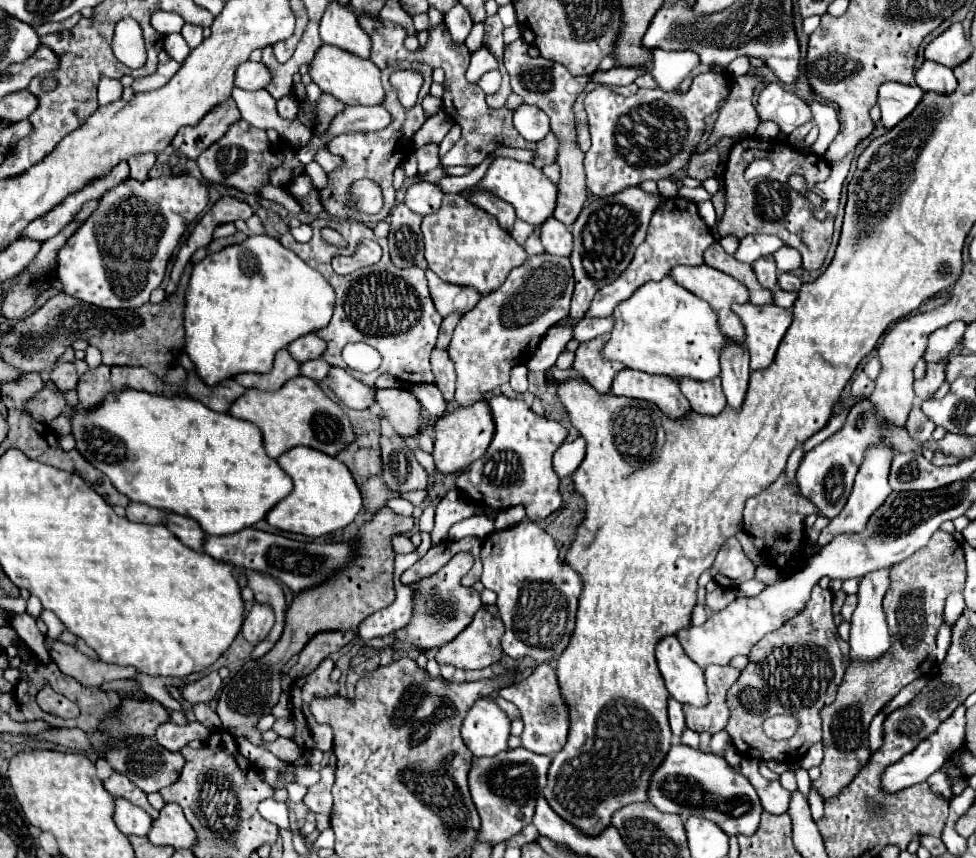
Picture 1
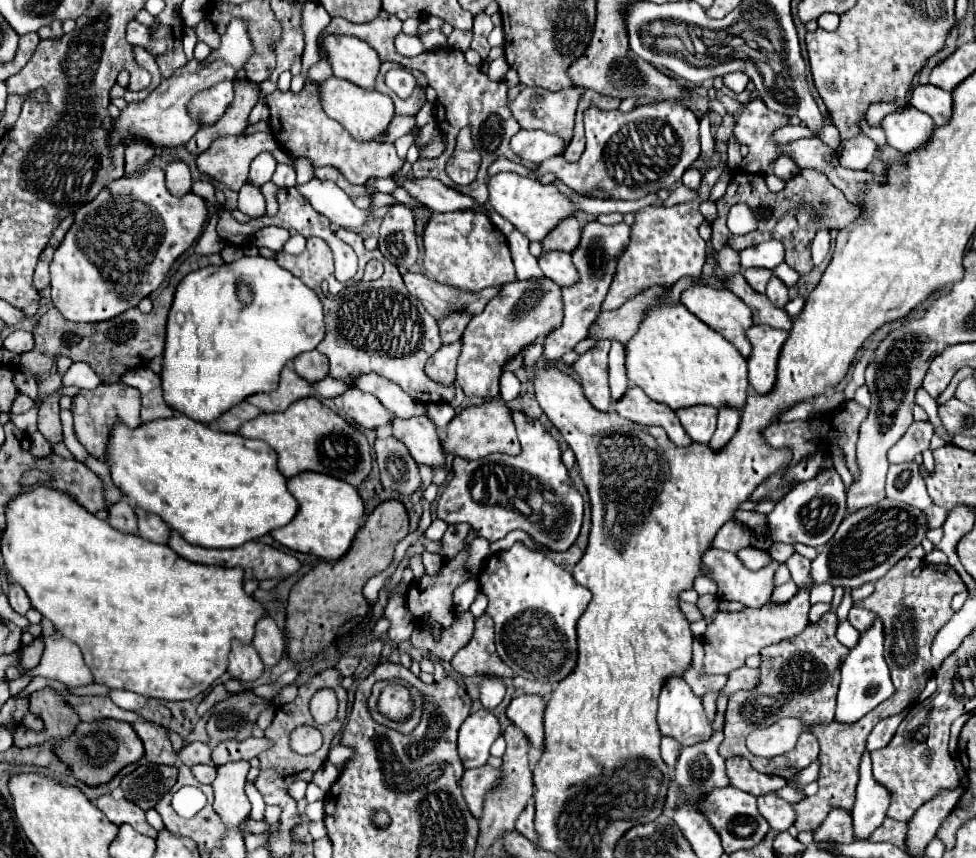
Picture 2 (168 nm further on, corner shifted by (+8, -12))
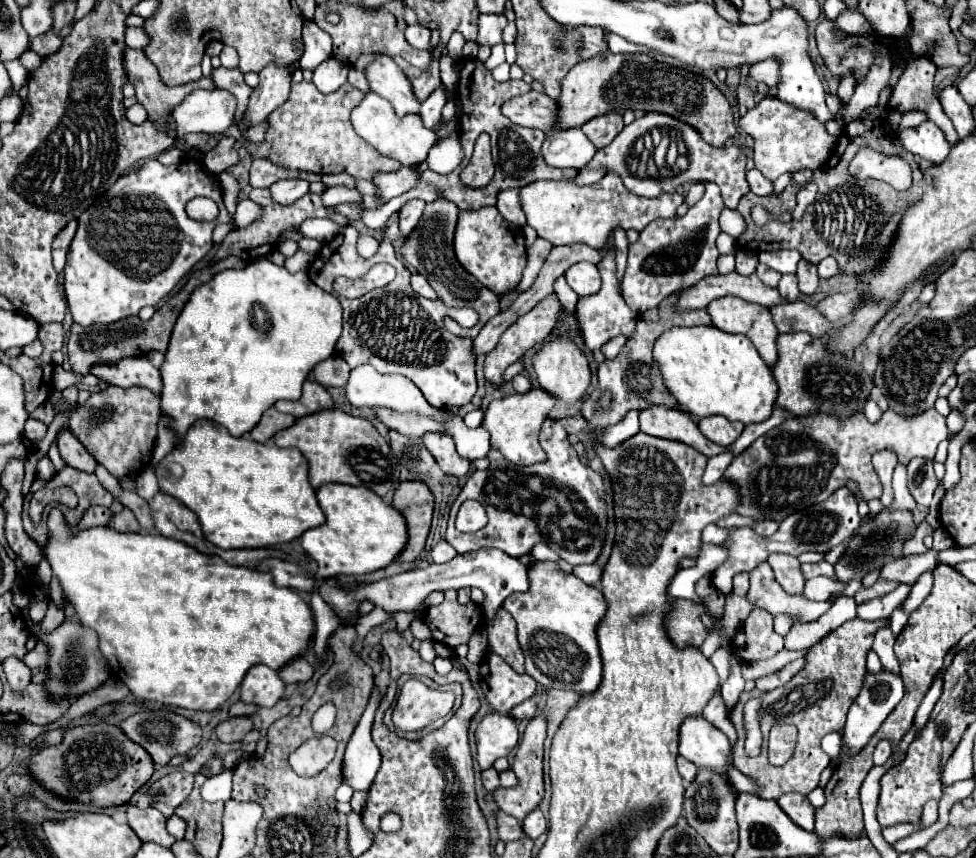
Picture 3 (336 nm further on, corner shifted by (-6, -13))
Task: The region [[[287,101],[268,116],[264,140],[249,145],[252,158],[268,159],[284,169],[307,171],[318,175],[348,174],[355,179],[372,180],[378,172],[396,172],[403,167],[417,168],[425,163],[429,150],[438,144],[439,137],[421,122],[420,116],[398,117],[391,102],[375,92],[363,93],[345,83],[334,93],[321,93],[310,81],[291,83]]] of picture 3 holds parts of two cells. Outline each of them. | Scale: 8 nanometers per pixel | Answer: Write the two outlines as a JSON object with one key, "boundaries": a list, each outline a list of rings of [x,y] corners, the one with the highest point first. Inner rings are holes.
{"boundaries":[[[[310,81],[292,82],[291,85],[287,101],[273,111],[273,114],[270,114],[265,122],[264,140],[260,141],[260,143],[249,145],[248,152],[252,158],[268,159],[268,161],[274,162],[274,165],[283,166],[284,169],[307,171],[321,176],[326,174],[348,174],[358,180],[372,180],[375,173],[396,172],[401,169],[399,161],[376,151],[373,146],[366,143],[353,130],[350,115],[352,109],[360,101],[363,101],[365,93],[349,83],[343,84],[334,93],[328,94],[321,93],[315,87],[315,84]]],[[[375,92],[366,93],[363,101],[360,101],[352,109],[350,121],[353,130],[359,137],[363,138],[366,143],[369,143],[382,155],[399,161],[403,167],[417,168],[421,163],[425,163],[429,150],[432,150],[440,139],[435,132],[423,125],[420,116],[412,114],[406,115],[406,117],[398,117],[395,108],[392,108],[391,102],[383,99]]]]}

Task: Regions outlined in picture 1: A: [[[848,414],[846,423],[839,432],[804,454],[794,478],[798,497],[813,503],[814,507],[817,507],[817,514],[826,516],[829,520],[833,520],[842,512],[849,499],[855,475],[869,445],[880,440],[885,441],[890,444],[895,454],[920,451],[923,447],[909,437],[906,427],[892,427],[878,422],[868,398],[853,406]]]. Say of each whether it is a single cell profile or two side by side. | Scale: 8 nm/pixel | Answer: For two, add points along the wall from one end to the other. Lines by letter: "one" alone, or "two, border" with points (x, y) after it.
A: one

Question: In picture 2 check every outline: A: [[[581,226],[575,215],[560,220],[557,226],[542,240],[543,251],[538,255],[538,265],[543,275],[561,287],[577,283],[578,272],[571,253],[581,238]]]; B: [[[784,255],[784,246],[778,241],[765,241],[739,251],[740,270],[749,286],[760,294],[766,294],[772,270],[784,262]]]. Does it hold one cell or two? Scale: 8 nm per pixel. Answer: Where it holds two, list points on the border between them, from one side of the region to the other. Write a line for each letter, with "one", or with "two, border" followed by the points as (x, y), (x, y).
A: two, border (542, 253), (547, 250), (563, 250), (570, 253)
B: two, border (741, 270), (758, 266), (765, 267), (771, 271)

